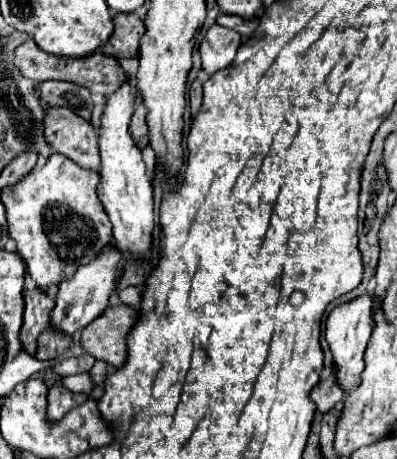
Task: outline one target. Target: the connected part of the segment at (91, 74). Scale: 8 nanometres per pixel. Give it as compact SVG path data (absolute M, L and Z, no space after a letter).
M28 39L24 45L16 49L16 67L24 77L32 81L48 81L48 79L72 81L88 87L92 93L102 93L102 95L114 93L126 81L126 73L114 57L108 57L100 51L92 53L92 57L82 57L80 61L68 61L66 57L48 57L48 53L40 53L40 49L36 49L36 43L32 39Z

